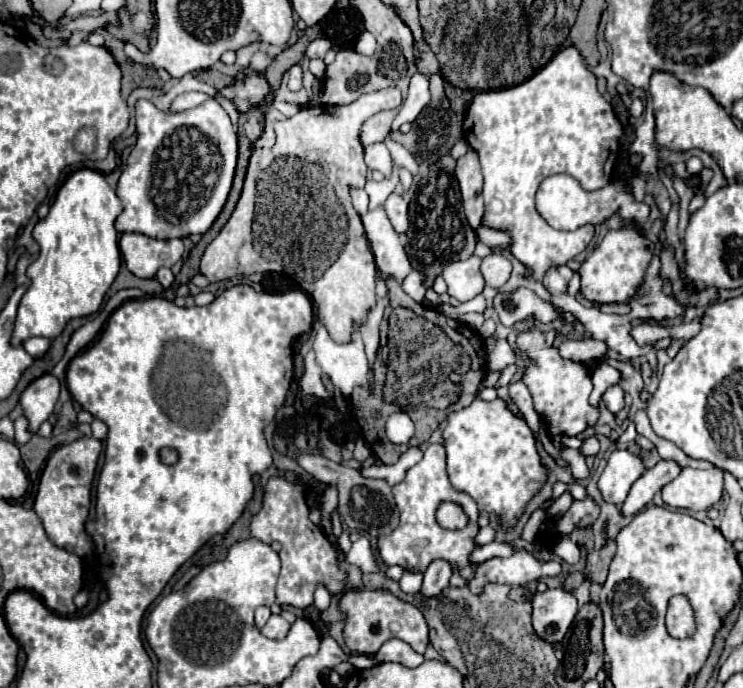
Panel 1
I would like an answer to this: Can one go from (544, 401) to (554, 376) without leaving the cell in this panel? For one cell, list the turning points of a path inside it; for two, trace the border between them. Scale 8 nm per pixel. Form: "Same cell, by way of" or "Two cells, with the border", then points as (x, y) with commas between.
Same cell, by way of (550, 389)

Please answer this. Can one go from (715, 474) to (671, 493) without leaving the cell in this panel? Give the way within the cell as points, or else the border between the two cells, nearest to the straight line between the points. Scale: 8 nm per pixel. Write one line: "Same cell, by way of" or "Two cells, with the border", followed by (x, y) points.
Same cell, by way of (702, 479), (689, 487)

